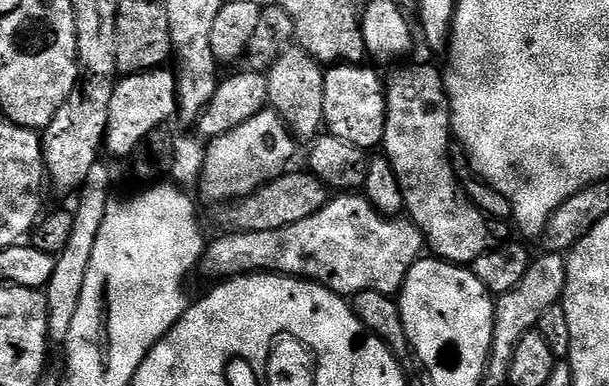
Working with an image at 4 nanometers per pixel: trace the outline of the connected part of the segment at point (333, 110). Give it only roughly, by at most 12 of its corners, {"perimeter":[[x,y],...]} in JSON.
{"perimeter":[[372,65],[324,73],[327,134],[383,144],[386,83]]}

